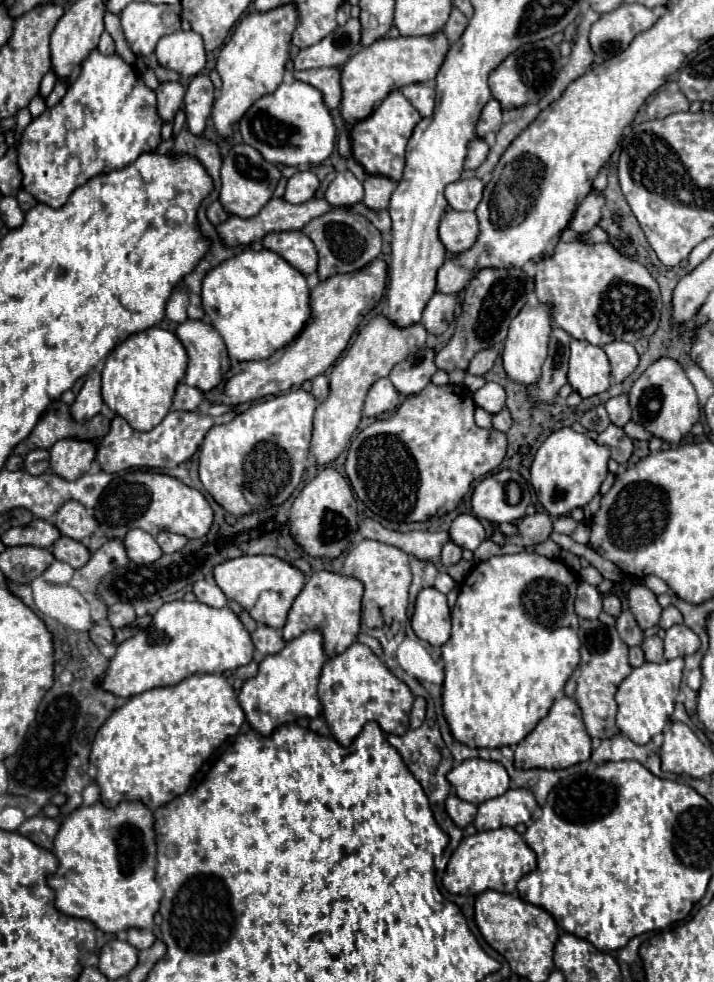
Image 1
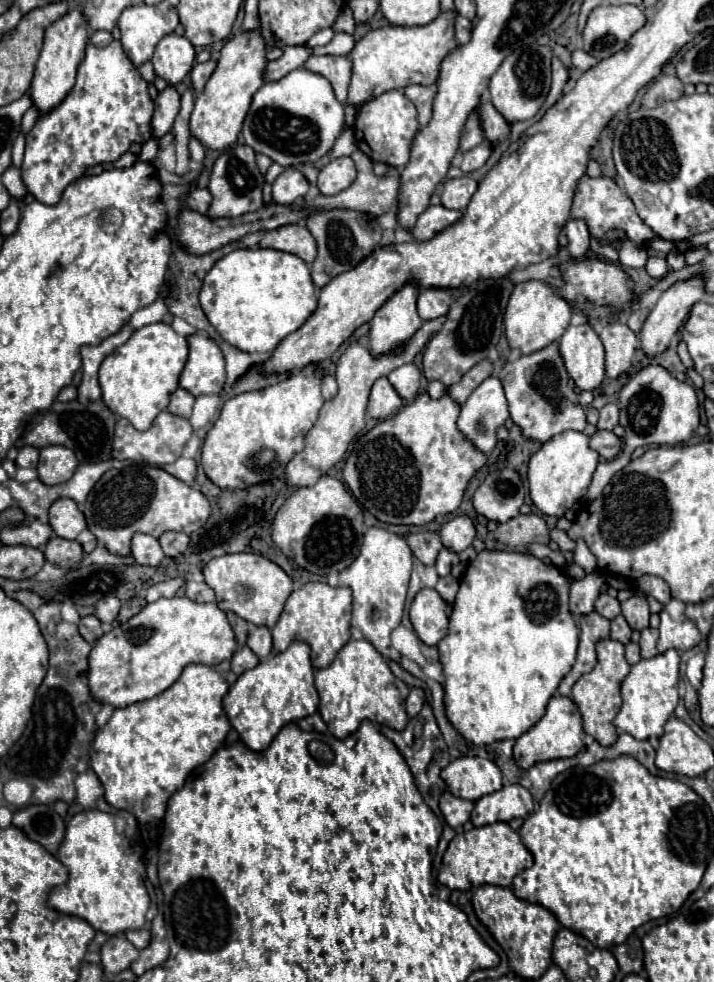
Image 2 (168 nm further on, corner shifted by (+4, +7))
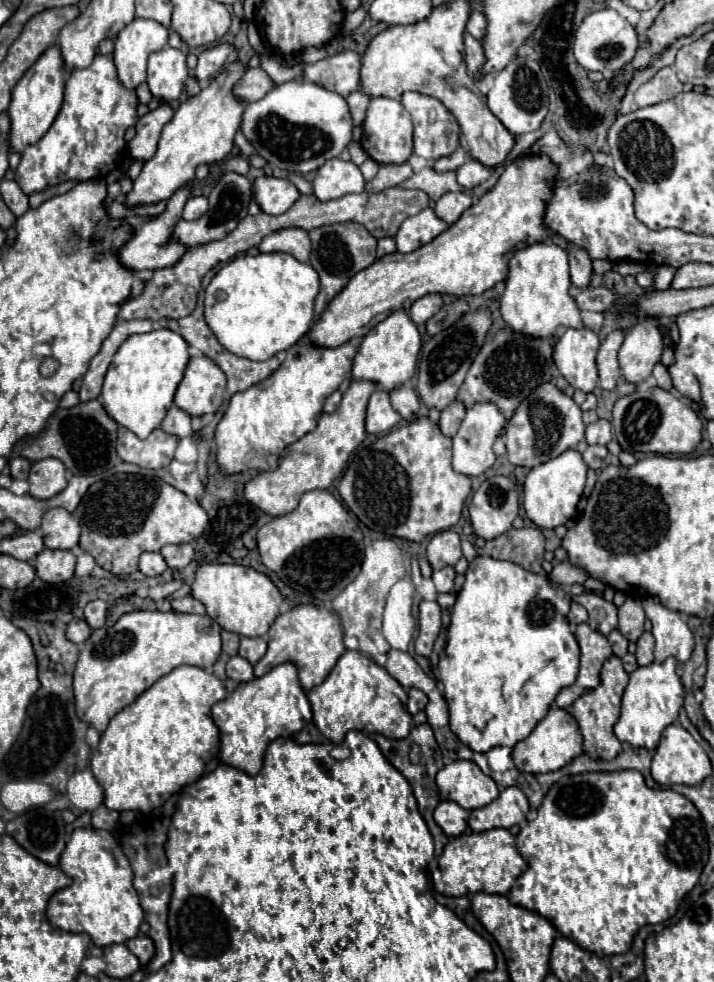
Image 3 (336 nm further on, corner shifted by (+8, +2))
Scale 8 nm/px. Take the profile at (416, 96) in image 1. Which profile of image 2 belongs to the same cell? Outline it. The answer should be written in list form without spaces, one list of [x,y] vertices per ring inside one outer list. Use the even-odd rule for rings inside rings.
[[[414,84],[414,86],[406,86],[404,94],[416,106],[420,128],[424,128],[432,118],[432,102],[434,102],[434,96],[436,96],[436,86]]]

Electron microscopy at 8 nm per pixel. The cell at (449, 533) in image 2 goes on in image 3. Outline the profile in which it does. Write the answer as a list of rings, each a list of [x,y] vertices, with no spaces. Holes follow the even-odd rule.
[[[456,531],[436,533],[428,543],[426,557],[434,569],[446,567],[446,565],[456,565],[456,561],[462,557],[460,535]]]

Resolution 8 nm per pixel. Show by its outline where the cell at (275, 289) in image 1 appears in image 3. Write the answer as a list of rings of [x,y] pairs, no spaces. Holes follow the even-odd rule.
[[[260,253],[256,257],[238,255],[228,265],[224,265],[206,287],[204,317],[208,327],[214,331],[216,339],[230,353],[254,361],[264,361],[274,353],[292,347],[310,331],[318,289],[318,273],[310,267],[310,263],[300,263],[288,253]]]

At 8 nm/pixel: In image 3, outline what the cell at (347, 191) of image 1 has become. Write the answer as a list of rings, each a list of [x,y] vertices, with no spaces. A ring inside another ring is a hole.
[[[336,157],[326,161],[316,171],[312,187],[314,187],[314,195],[320,201],[332,201],[350,193],[362,193],[364,177],[354,163]]]

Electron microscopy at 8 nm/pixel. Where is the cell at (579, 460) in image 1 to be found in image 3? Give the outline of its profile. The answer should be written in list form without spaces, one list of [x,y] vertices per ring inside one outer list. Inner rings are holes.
[[[568,449],[562,455],[530,469],[524,481],[526,517],[542,529],[554,529],[558,525],[564,525],[568,519],[572,519],[576,513],[576,505],[580,501],[584,483],[586,483],[586,471],[588,467],[582,459],[582,453],[576,449]]]

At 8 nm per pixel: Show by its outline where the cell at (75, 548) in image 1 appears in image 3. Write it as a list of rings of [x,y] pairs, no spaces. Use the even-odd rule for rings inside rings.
[[[44,549],[34,561],[36,575],[46,583],[68,581],[74,575],[74,565],[76,557],[72,555],[72,551],[62,549]]]

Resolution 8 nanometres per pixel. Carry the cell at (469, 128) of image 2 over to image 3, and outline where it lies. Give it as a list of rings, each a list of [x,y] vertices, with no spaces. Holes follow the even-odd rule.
[[[458,145],[458,149],[448,155],[448,157],[440,157],[436,163],[434,163],[434,169],[436,171],[456,171],[462,163],[466,161],[466,151],[462,145]]]

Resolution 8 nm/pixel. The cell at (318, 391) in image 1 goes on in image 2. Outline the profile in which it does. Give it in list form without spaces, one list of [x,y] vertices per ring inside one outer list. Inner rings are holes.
[[[324,376],[324,380],[322,380],[322,396],[324,396],[324,400],[334,398],[336,392],[338,392],[338,384],[336,384],[334,376]]]

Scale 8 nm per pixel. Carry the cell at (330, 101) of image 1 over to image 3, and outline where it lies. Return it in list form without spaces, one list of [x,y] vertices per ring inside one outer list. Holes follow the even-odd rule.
[[[344,51],[304,65],[304,79],[346,97],[360,87],[360,55]]]

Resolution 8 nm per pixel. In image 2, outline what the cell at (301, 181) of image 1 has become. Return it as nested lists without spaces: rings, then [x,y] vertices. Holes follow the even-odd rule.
[[[286,168],[274,182],[272,182],[272,200],[276,204],[294,204],[308,192],[310,184],[296,168]]]

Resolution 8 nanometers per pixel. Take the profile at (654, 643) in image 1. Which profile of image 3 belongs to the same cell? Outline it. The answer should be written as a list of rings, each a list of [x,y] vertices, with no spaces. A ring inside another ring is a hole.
[[[644,633],[638,639],[636,659],[638,659],[638,665],[648,665],[654,661],[654,637],[652,637],[652,633]]]

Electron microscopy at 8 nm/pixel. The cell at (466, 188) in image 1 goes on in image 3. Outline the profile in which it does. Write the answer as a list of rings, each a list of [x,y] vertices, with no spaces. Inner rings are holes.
[[[448,191],[436,201],[436,215],[444,219],[448,225],[458,221],[458,217],[472,205],[472,197],[466,191]]]

